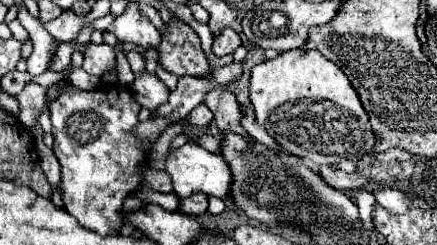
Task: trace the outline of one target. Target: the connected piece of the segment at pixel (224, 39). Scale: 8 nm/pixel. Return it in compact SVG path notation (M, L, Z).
M223 28L223 32L219 32L219 36L213 36L213 54L215 56L233 54L239 44L241 44L239 34L231 28Z

